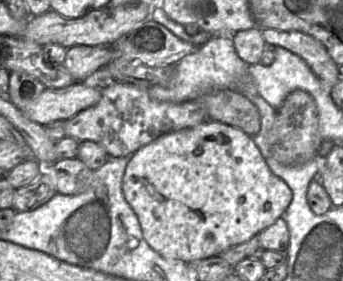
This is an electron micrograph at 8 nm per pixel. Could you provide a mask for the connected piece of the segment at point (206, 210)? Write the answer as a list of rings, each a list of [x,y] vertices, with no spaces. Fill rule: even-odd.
[[[211,120],[193,128],[163,134],[135,151],[131,155],[123,175],[122,191],[126,201],[137,215],[143,237],[149,246],[166,259],[181,260],[185,263],[217,256],[225,250],[261,233],[274,221],[283,216],[293,197],[292,190],[287,183],[270,170],[253,137],[237,127]]]

